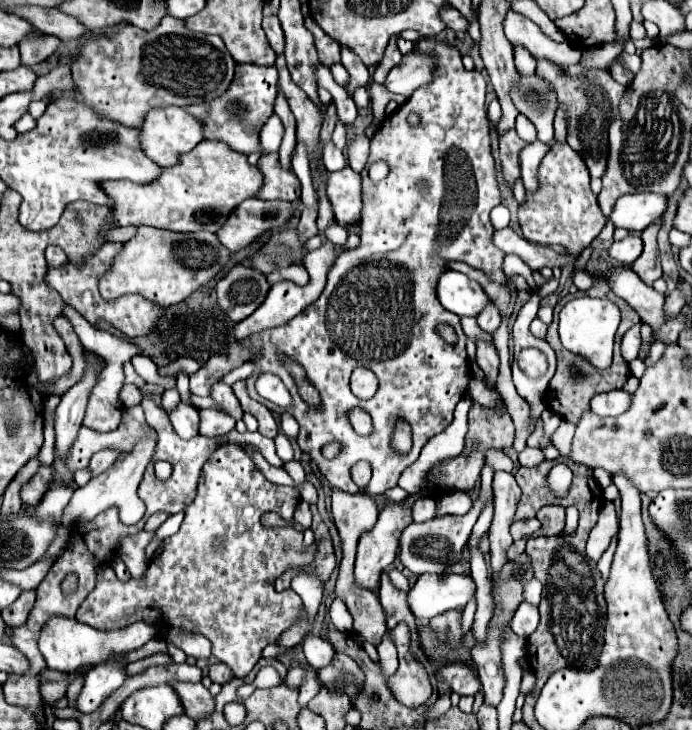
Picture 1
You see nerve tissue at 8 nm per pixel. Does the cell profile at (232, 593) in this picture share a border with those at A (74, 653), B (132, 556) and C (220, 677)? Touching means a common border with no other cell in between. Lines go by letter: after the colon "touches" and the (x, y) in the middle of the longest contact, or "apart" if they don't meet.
A: touches (116, 629)
B: touches (143, 573)
C: touches (228, 667)

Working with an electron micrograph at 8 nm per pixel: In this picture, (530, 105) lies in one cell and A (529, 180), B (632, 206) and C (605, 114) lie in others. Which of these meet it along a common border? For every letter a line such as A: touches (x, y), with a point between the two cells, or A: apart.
A: touches (542, 142)
B: apart
C: touches (551, 86)

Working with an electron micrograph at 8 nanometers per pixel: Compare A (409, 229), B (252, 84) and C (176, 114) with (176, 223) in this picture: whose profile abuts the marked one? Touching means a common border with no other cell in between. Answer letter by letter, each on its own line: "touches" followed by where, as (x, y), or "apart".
A: apart
B: touches (227, 144)
C: touches (183, 153)

